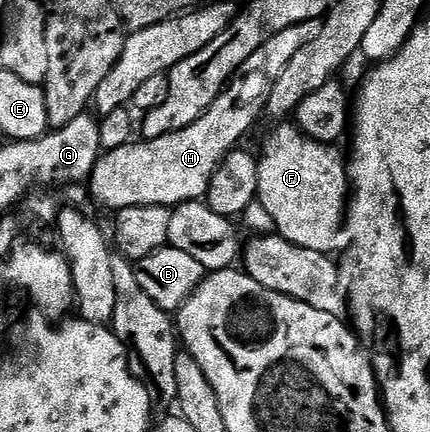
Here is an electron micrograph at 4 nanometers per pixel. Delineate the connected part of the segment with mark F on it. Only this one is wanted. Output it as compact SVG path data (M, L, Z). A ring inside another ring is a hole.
M282 122L270 132L262 144L262 154L257 157L259 166L259 190L257 200L268 210L274 223L274 232L301 248L329 253L330 244L344 236L344 217L348 207L350 169L341 147L321 144L306 136L293 122Z

